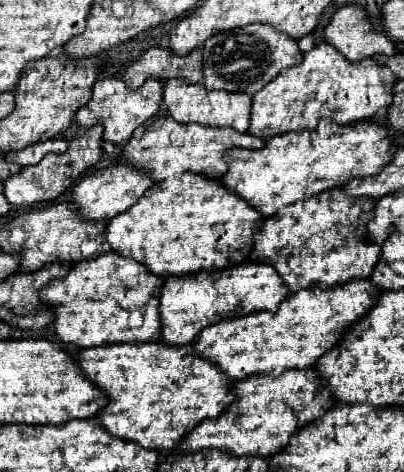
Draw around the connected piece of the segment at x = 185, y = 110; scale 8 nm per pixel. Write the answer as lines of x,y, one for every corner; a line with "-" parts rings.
169,79
165,81
165,105
169,107
169,115
179,123
201,123
209,127
233,127
237,131
249,129
251,117
251,95
247,93
225,93
205,89
201,83
187,83
185,79

